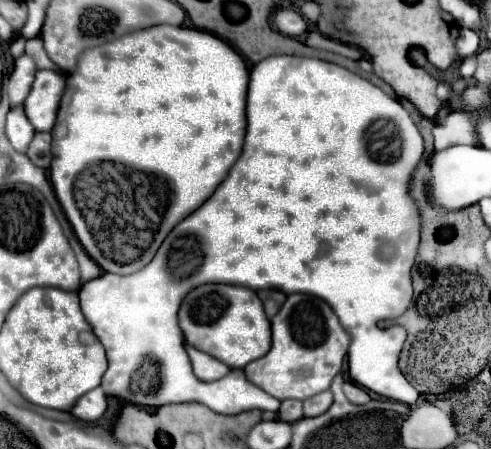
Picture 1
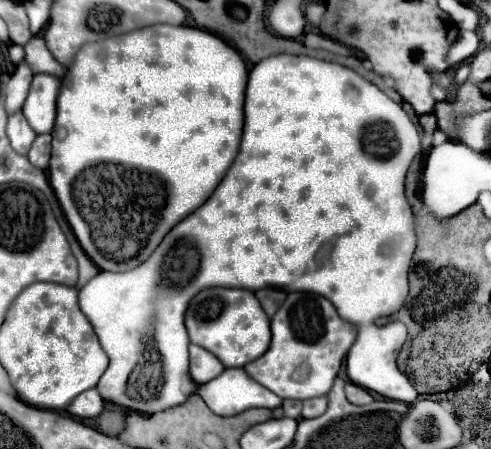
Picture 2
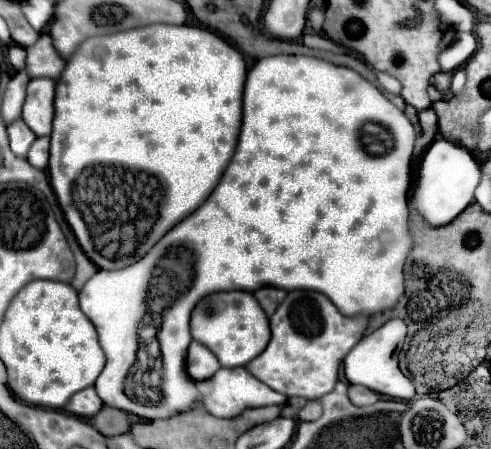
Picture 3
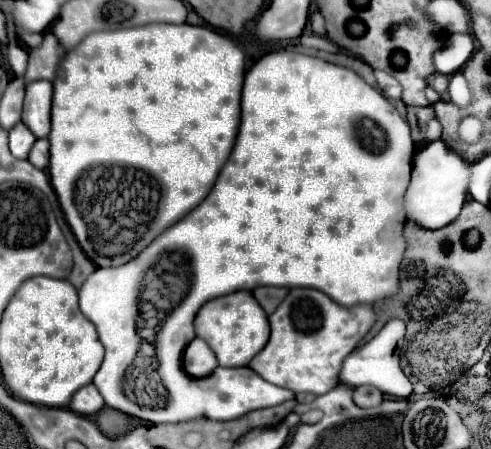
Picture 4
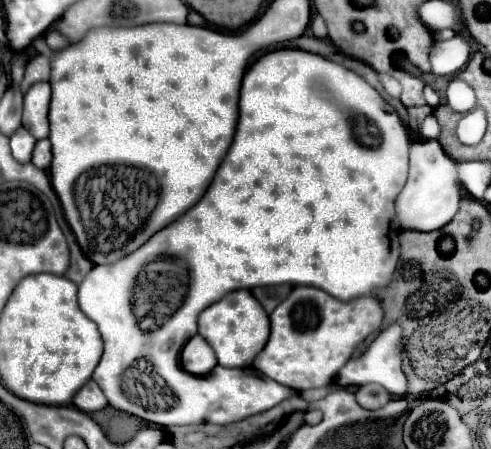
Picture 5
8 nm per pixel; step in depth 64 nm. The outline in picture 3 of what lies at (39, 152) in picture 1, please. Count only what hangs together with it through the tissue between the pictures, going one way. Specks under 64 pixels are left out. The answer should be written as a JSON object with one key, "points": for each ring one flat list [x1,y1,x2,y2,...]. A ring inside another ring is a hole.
{"points":[[48,136,36,138,32,148,30,148,30,152,28,152,28,162,34,168,46,170,46,166,48,166,48,150,50,150,50,138]]}

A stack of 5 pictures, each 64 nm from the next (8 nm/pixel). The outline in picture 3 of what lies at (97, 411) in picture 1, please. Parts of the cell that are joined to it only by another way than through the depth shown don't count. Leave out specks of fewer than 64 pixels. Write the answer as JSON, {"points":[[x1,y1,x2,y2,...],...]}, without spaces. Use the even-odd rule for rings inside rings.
{"points":[[84,388,80,392,76,392,76,396,72,396,72,400,66,404,66,412,80,416,80,418,92,418,100,412,102,408,102,400,96,394,94,388]]}

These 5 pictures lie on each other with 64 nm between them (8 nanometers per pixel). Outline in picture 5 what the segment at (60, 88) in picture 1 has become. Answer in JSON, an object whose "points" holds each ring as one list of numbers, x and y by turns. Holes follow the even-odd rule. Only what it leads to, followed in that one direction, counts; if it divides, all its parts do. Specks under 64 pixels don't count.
{"points":[[36,82,24,94,22,126,28,128,28,132,32,132,36,140,42,140,48,136,48,104,50,104,48,82]]}

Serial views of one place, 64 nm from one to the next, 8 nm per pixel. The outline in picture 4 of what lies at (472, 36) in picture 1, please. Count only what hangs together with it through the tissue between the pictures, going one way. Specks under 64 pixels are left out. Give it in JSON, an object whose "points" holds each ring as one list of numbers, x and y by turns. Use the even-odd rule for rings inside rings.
{"points":[[452,36,452,44,446,44,434,54,438,72,458,72,474,52,472,36]]}

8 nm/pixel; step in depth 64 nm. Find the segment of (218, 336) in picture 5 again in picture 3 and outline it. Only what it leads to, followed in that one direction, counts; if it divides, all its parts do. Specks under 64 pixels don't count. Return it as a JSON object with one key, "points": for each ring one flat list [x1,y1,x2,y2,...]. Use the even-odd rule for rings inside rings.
{"points":[[228,290,228,292,212,292,204,296,190,316,190,332,192,338,204,344,208,350,216,354,224,368,246,366,254,356,260,356,270,340,268,316,260,308,258,300,246,290]]}

